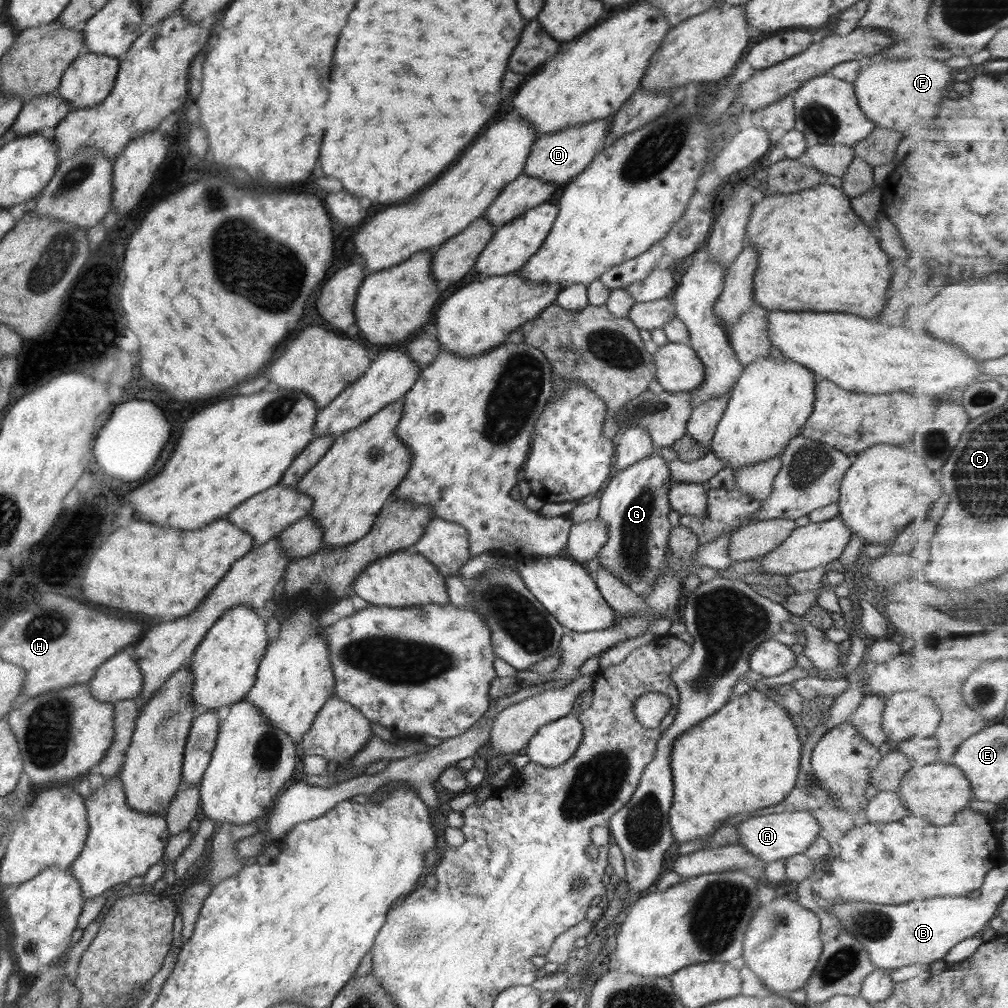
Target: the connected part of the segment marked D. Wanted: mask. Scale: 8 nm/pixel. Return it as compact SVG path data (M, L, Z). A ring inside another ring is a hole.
M609 117L539 135L526 159L523 173L540 181L556 184L556 187L570 183L588 166L589 162L592 162L595 157L594 152L606 142L610 125Z

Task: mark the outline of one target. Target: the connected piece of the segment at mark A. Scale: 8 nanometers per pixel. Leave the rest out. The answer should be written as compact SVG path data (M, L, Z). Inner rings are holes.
M808 810L752 816L741 823L738 822L736 827L739 834L738 843L747 852L755 854L766 863L802 854L822 832L818 821Z

